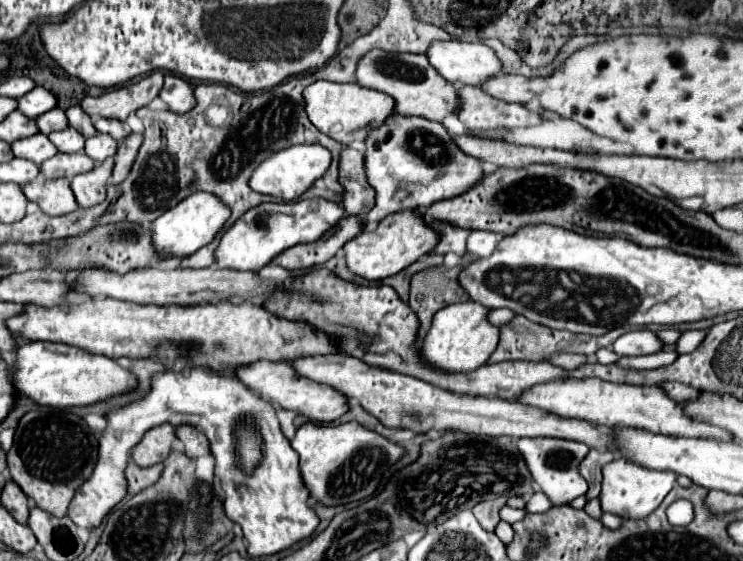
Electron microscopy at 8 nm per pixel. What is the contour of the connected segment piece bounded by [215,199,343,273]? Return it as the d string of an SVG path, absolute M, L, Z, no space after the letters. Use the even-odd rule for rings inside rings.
M299 199L293 203L263 203L249 209L235 221L221 237L215 249L215 263L221 269L235 271L261 271L279 253L297 245L319 239L327 229L331 229L337 219L341 219L343 209L337 203L325 199Z

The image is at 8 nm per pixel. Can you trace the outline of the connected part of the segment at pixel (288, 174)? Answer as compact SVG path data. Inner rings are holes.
M291 145L287 149L269 153L263 159L263 163L259 163L259 167L253 171L249 185L257 193L271 195L283 201L293 201L299 199L315 179L323 177L329 163L331 163L331 153L321 145Z

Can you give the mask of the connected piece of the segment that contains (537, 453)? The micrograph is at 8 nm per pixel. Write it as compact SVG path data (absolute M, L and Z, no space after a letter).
M523 437L517 439L517 449L527 461L527 469L533 477L533 481L543 489L543 493L555 503L555 505L565 505L571 503L575 497L587 493L587 481L583 481L579 473L579 465L583 457L587 455L589 447L577 441L567 441L567 439L551 439L551 437Z

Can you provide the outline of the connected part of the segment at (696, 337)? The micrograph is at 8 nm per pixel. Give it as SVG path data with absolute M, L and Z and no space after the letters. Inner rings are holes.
M687 331L687 333L683 333L683 335L679 337L679 341L675 343L675 351L677 351L679 355L691 353L691 351L703 341L703 337L705 337L705 331Z

